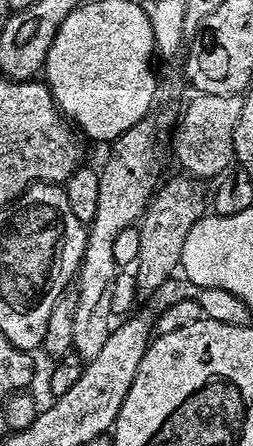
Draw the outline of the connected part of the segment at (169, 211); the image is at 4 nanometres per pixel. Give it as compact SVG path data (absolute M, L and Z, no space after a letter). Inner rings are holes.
M177 174L177 177L169 179L156 191L154 198L139 224L141 247L138 252L138 260L134 265L135 282L140 293L150 294L174 275L181 264L180 256L184 251L185 239L193 225L207 210L207 196L203 194L204 186L196 179Z

